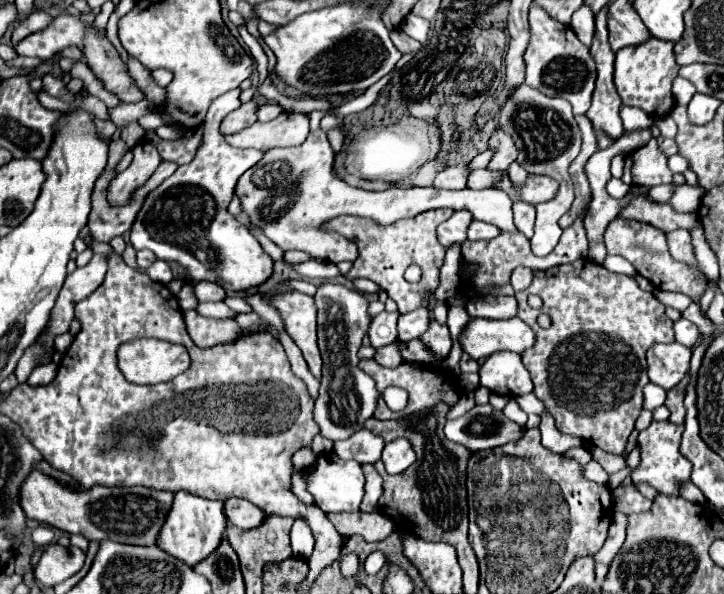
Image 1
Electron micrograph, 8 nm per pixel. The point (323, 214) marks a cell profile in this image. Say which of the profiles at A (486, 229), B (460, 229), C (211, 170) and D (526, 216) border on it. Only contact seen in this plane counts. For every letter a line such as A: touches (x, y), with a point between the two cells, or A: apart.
A: touches (488, 222)
B: touches (467, 211)
C: touches (245, 172)
D: touches (512, 215)

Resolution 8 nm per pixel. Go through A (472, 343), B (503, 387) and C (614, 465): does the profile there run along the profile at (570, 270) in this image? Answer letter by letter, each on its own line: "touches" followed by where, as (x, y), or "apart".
A: touches (531, 329)
B: touches (529, 372)
C: touches (605, 451)

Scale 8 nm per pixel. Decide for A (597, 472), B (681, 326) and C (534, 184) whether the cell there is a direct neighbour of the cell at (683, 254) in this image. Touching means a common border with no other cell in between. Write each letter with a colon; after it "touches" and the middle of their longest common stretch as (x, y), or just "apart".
A: apart
B: apart
C: apart

